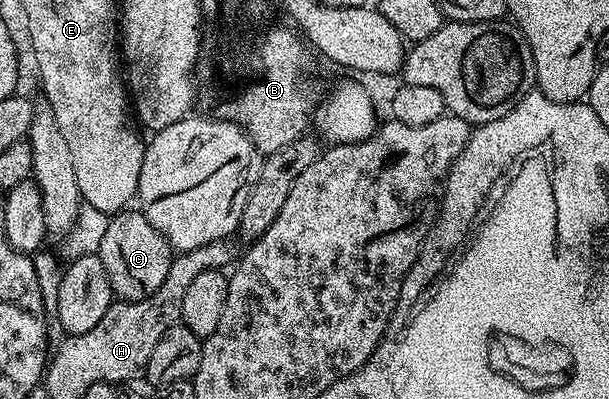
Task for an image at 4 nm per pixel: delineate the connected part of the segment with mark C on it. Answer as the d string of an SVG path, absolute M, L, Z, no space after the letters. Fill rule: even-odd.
M127 208L110 218L97 251L98 259L104 264L104 272L108 272L115 299L124 302L135 302L152 296L152 292L164 284L174 255L169 240L156 232L152 224L148 224L138 208Z

